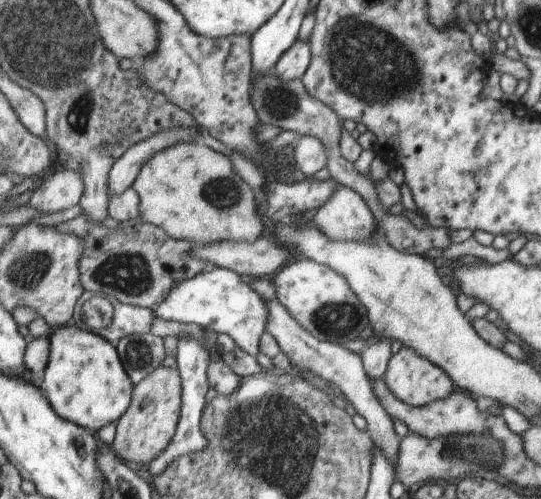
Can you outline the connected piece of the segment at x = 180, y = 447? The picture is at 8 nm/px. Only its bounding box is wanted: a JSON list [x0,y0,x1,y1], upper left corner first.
[145,337,212,480]

